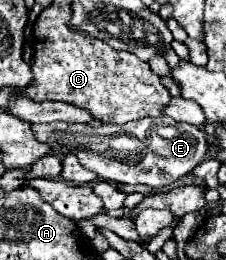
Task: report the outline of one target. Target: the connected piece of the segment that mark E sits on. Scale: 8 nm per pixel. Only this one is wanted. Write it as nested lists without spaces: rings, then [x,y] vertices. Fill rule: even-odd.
[[[159,116],[155,120],[141,118],[129,124],[101,126],[67,122],[33,124],[33,130],[41,142],[53,148],[53,152],[79,156],[81,164],[97,172],[99,178],[125,184],[147,184],[153,188],[173,184],[177,178],[189,174],[207,158],[209,150],[209,142],[203,130],[193,124],[169,120],[167,116]]]

